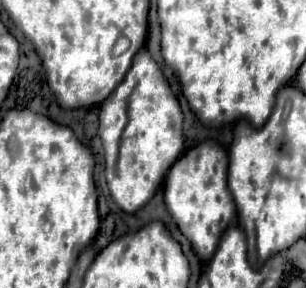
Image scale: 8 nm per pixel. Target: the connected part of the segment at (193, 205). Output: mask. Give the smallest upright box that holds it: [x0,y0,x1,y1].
[165,139,237,261]

